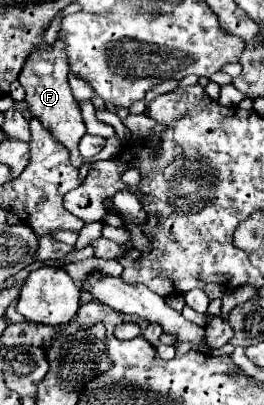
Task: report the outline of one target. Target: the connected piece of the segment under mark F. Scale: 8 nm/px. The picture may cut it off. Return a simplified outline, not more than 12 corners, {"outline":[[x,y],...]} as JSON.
{"outline":[[63,41],[37,49],[19,83],[35,119],[79,169],[81,109],[67,83]]}

